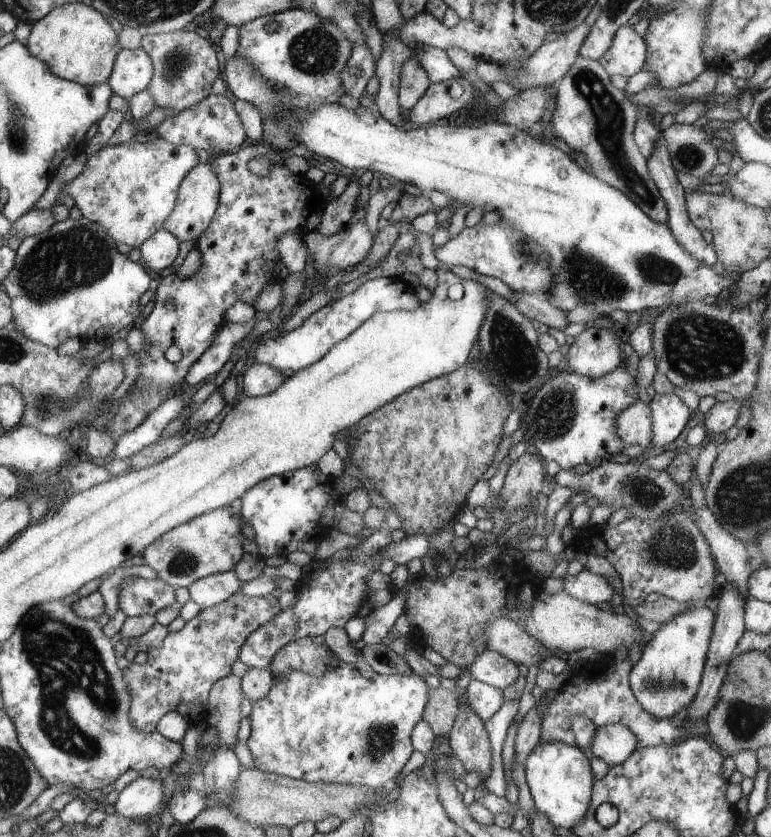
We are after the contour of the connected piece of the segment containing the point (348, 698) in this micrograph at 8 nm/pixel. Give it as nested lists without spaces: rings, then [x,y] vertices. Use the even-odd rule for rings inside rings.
[[[342,662],[321,677],[291,670],[279,681],[274,679],[265,697],[251,704],[251,735],[247,746],[255,768],[265,773],[276,773],[310,783],[352,783],[368,785],[376,790],[393,788],[396,783],[394,778],[412,756],[410,732],[424,720],[430,694],[431,689],[424,677],[413,672],[408,676],[377,675],[366,679],[356,667]]]

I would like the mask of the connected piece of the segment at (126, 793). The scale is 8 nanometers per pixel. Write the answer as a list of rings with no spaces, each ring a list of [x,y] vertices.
[[[137,777],[118,794],[113,812],[129,819],[160,816],[165,808],[165,786],[162,778]]]

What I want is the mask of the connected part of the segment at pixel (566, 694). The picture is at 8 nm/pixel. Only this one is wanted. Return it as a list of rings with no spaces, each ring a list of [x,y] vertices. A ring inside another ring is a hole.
[[[608,656],[592,663],[587,662],[580,669],[572,671],[565,684],[558,690],[557,697],[545,708],[541,724],[541,740],[562,741],[574,745],[575,732],[568,732],[568,722],[571,722],[571,719],[577,715],[586,716],[597,727],[603,727],[610,723],[626,725],[636,735],[638,749],[660,744],[679,745],[692,737],[706,738],[707,722],[700,721],[695,727],[689,725],[689,706],[676,712],[670,720],[652,716],[638,702],[632,692],[629,683],[631,667],[628,657],[620,662],[614,662]]]

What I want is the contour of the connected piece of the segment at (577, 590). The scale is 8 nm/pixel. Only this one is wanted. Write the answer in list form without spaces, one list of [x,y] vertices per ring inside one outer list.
[[[585,568],[576,575],[567,574],[561,588],[574,598],[593,605],[606,604],[615,595],[612,585],[604,576]]]

